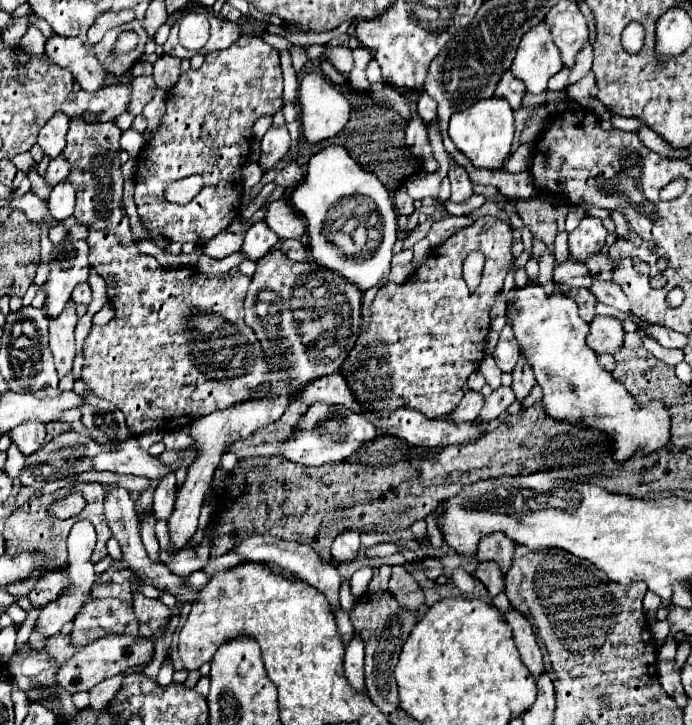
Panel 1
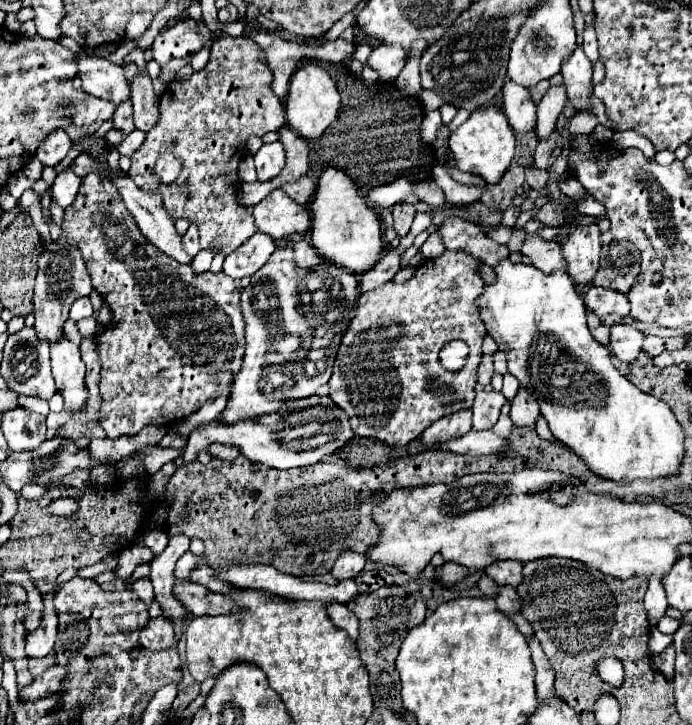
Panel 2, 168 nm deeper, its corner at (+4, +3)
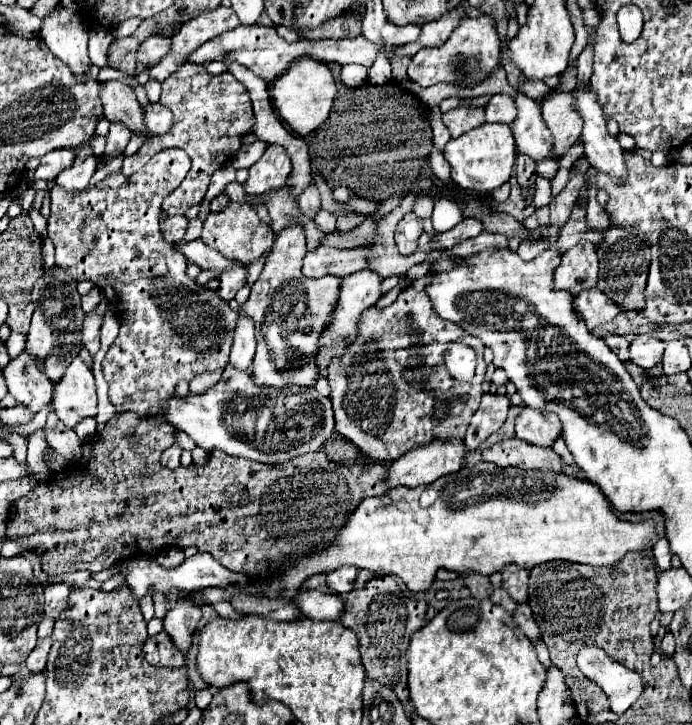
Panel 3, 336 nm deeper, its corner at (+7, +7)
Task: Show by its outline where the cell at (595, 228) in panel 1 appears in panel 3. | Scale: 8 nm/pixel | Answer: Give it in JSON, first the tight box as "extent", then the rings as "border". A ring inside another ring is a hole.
{"extent":[554,241,598,295],"border":[[[590,241],[576,243],[562,255],[560,265],[554,269],[554,287],[568,289],[578,295],[582,289],[596,287],[598,281],[598,255]]]}

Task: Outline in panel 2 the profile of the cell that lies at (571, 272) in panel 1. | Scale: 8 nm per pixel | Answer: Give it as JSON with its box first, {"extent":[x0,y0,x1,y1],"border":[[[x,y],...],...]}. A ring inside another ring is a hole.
{"extent":[521,233,565,273],"border":[[[539,233],[525,235],[521,253],[531,259],[531,263],[543,273],[551,273],[553,269],[565,269],[565,259],[561,253],[561,245],[557,241],[545,241]]]}

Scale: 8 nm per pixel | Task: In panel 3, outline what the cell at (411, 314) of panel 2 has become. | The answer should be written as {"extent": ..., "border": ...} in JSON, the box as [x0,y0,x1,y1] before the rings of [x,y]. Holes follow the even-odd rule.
{"extent":[326,273,486,461],"border":[[[426,273],[424,277],[412,281],[410,287],[400,291],[398,299],[390,307],[368,307],[358,321],[358,333],[352,339],[352,343],[344,349],[342,355],[334,357],[328,365],[330,371],[326,379],[330,385],[336,431],[350,439],[374,461],[394,461],[398,459],[398,455],[404,455],[410,447],[426,443],[426,439],[432,439],[434,435],[464,435],[470,423],[470,415],[474,415],[482,397],[482,379],[486,371],[486,363],[482,359],[484,345],[480,339],[468,335],[458,323],[450,323],[434,311],[432,301],[426,295],[426,285],[432,279],[434,273]],[[450,341],[462,341],[464,345],[470,345],[476,351],[476,381],[460,383],[448,375],[442,363],[442,353]]]}

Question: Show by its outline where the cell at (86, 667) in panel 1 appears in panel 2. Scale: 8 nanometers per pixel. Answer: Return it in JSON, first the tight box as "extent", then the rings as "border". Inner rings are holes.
{"extent":[19,665,65,701],"border":[[[53,665],[19,691],[19,701],[37,701],[37,699],[55,695],[59,691],[63,679],[65,679],[65,667]]]}

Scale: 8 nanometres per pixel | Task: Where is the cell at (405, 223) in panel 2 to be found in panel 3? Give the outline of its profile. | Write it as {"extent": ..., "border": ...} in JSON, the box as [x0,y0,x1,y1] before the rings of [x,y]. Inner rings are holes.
{"extent":[396,211,422,255],"border":[[[412,211],[406,213],[398,227],[396,227],[396,245],[398,245],[398,251],[402,255],[408,255],[408,253],[414,253],[416,251],[416,241],[418,237],[422,235],[422,219],[418,219]]]}

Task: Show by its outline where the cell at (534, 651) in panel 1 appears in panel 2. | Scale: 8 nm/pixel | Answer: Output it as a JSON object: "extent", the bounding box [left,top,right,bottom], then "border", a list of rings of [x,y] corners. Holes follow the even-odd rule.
{"extent":[529,637,561,701],"border":[[[533,637],[529,641],[529,647],[531,647],[531,653],[533,653],[533,663],[535,663],[535,671],[537,671],[537,677],[535,677],[535,685],[537,685],[537,699],[539,701],[545,701],[545,699],[561,699],[555,691],[553,691],[553,683],[555,683],[555,671],[549,663],[549,659],[545,657],[545,653],[541,651],[537,639]]]}

